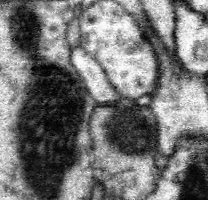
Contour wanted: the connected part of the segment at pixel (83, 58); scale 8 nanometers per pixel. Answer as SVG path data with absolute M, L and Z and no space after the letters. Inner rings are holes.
M73 47L69 52L69 61L79 73L88 94L95 99L97 104L105 106L117 100L118 92L109 82L105 71L84 48Z

